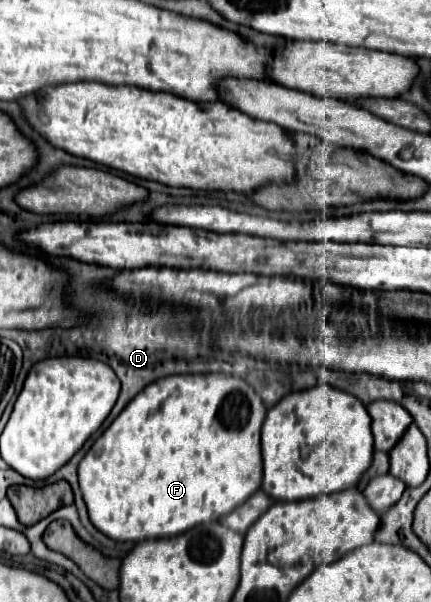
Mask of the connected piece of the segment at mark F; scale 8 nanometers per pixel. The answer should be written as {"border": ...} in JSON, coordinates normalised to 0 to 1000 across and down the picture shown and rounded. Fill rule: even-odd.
{"border":[[[476,620],[476,623],[392,623],[378,630],[355,633],[341,640],[281,686],[276,693],[239,716],[239,723],[216,736],[216,743],[197,752],[183,769],[183,809],[193,819],[193,832],[202,839],[206,865],[253,895],[267,899],[336,899],[336,895],[369,895],[369,892],[401,892],[415,889],[452,872],[508,865],[517,855],[555,842],[606,809],[606,706],[615,696],[615,673],[596,659],[596,653],[559,633],[559,626],[517,623],[517,620]]]}

